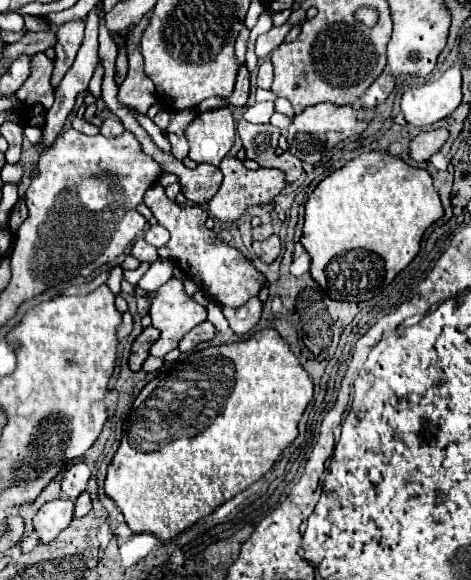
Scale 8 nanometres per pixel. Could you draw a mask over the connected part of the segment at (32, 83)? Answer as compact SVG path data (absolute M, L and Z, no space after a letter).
M36 53L30 61L30 77L16 91L18 101L26 107L42 105L44 109L50 109L54 103L54 89L50 85L50 75L52 75L52 61L44 53Z

